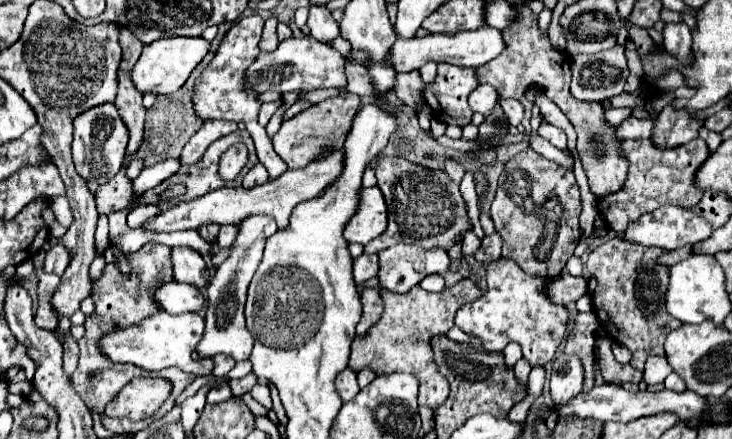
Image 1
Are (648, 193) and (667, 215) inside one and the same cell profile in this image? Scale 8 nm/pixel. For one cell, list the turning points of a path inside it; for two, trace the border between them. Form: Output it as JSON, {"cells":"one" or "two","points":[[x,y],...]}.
{"cells":"two","points":[[623,235],[623,231],[630,225],[630,222],[637,220],[648,212],[653,212],[656,208],[674,205],[693,209]]}

